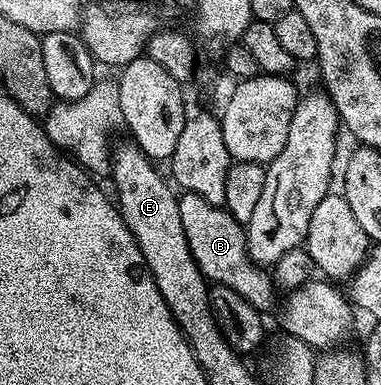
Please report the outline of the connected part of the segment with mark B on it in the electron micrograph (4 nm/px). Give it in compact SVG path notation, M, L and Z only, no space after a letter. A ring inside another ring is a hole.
M196 194L178 195L181 212L181 228L185 228L185 240L189 240L189 252L197 260L197 268L208 283L233 288L239 296L245 296L255 308L267 312L277 295L272 275L266 269L252 263L247 254L247 232L244 223L238 222L223 206L214 206Z

